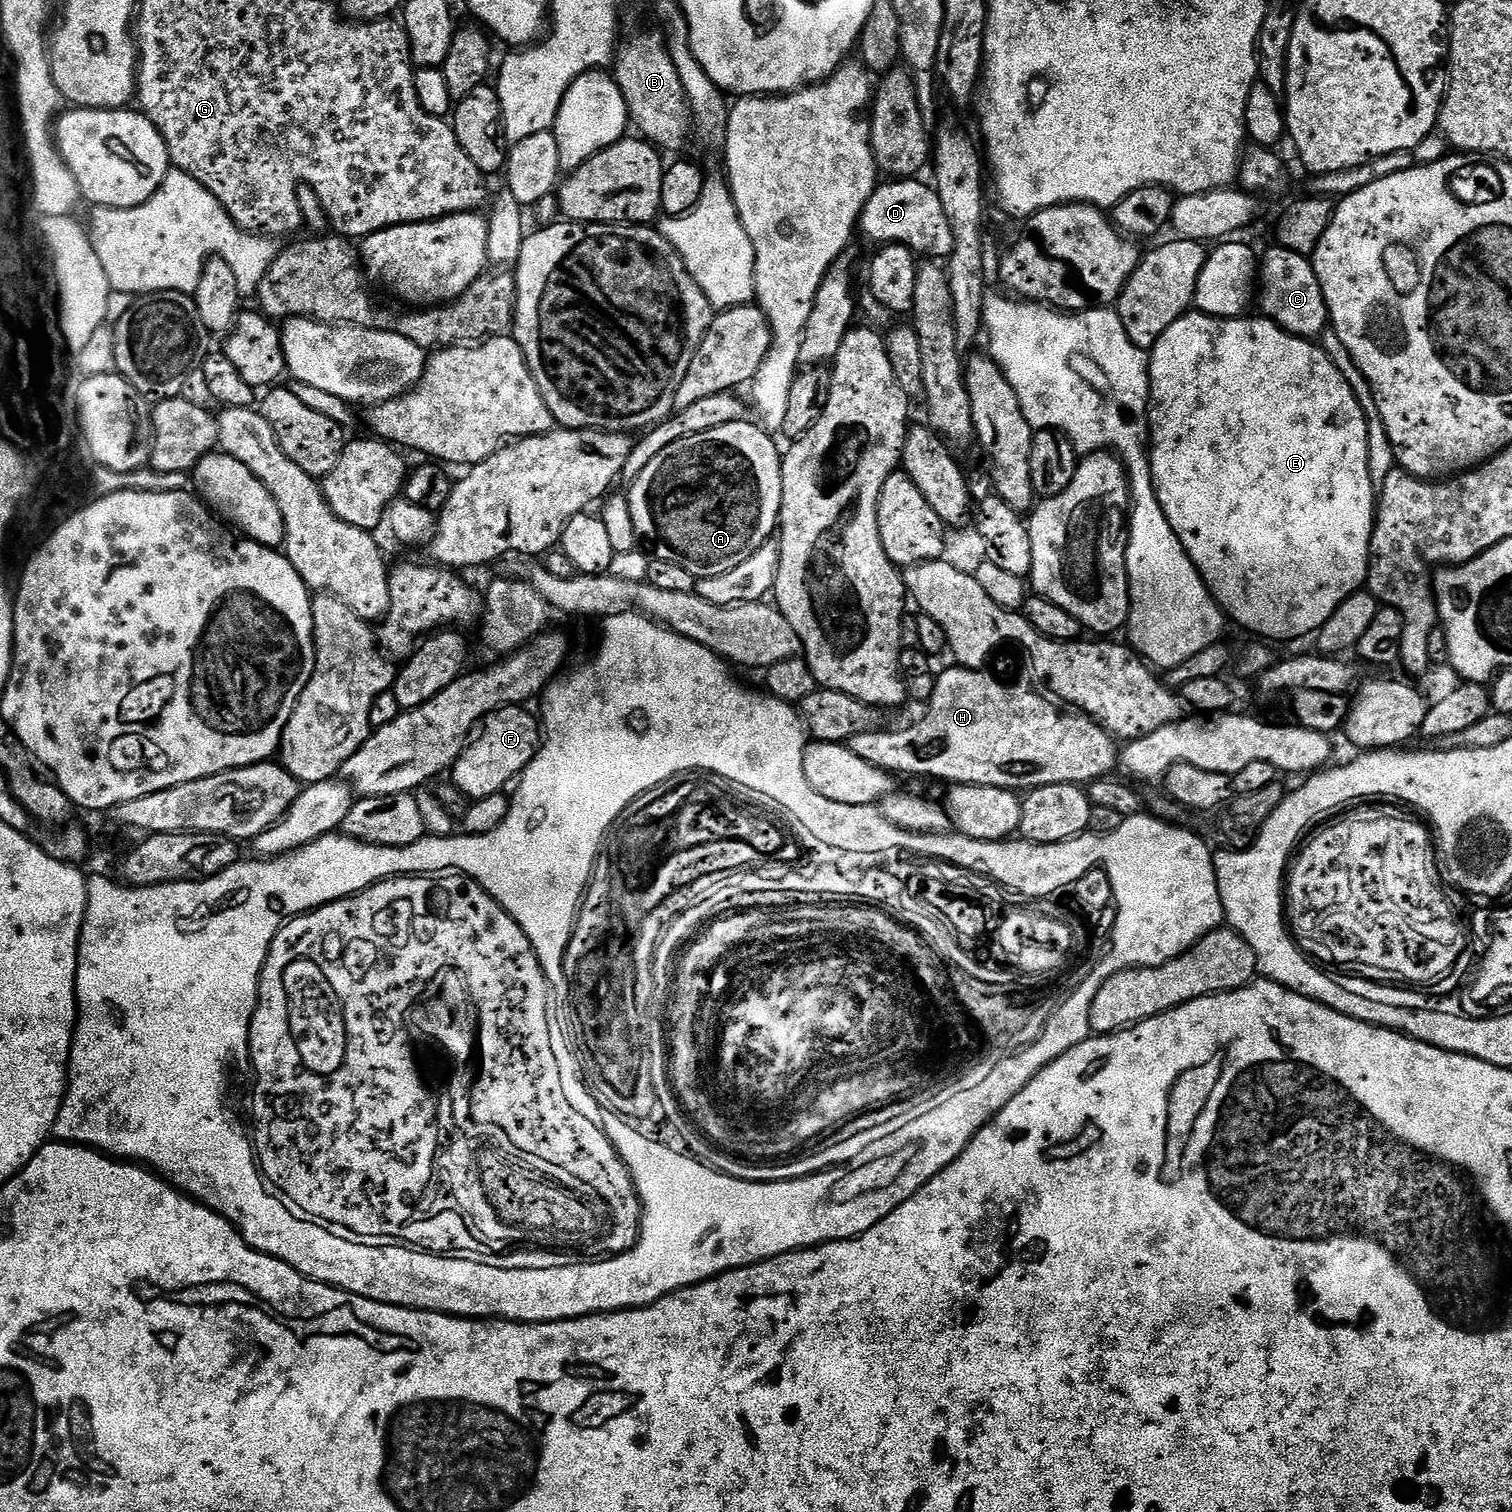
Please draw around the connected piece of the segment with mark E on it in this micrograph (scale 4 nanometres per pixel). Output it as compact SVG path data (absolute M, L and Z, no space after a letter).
M1199 310L1189 311L1187 316L1178 318L1162 338L1150 349L1150 359L1148 362L1148 386L1150 395L1148 398L1148 431L1150 433L1150 459L1152 462L1152 481L1158 494L1158 502L1174 530L1174 534L1182 542L1182 546L1188 551L1188 556L1194 562L1194 566L1199 570L1200 577L1204 579L1204 584L1208 587L1212 597L1216 599L1221 612L1229 621L1241 624L1248 632L1253 632L1253 637L1263 638L1265 641L1272 640L1296 640L1299 636L1308 636L1319 633L1321 626L1330 619L1334 610L1346 602L1355 592L1361 591L1365 587L1368 578L1369 556L1371 554L1372 529L1376 523L1376 505L1378 503L1378 488L1372 485L1372 464L1368 461L1369 420L1364 412L1364 407L1359 404L1355 390L1346 376L1339 372L1338 366L1327 356L1319 343L1311 340L1304 340L1301 336L1291 336L1283 328L1276 325L1275 320L1259 318L1260 320L1248 320L1249 318L1221 318L1219 316L1205 316Z

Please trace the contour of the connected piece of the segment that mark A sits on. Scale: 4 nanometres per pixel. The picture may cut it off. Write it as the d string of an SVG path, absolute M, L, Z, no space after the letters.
M747 419L738 422L730 422L726 426L718 426L714 430L706 430L706 434L694 434L690 438L682 438L678 442L670 442L658 458L650 461L650 466L638 474L636 480L631 481L630 490L627 489L628 505L632 514L632 521L637 528L639 535L652 536L657 532L664 545L660 548L659 555L664 558L671 557L671 552L677 552L681 561L687 562L693 569L699 570L704 576L717 576L726 574L726 570L734 570L734 566L742 566L750 554L754 554L764 544L773 539L780 522L780 507L782 506L782 452L776 449L776 444L771 435L759 423L748 424Z

